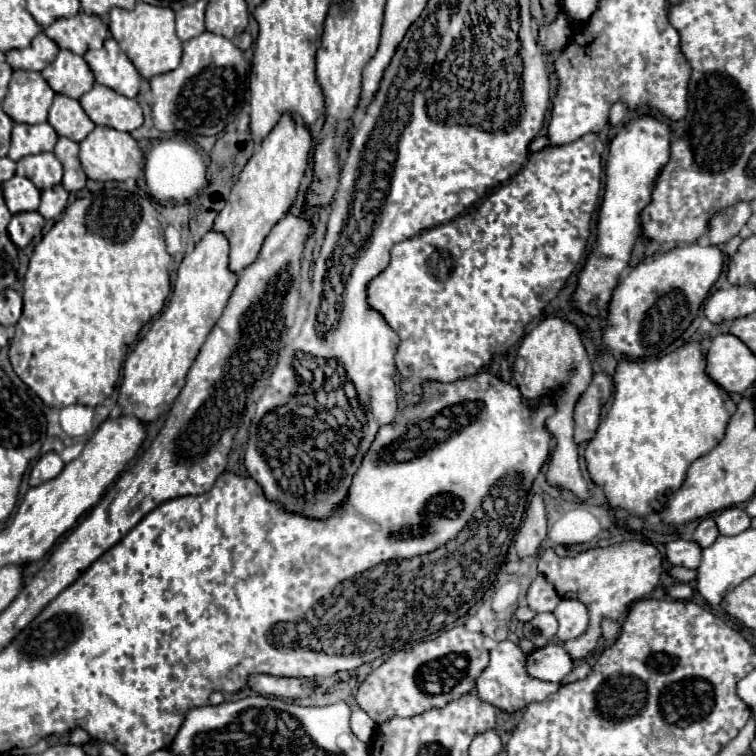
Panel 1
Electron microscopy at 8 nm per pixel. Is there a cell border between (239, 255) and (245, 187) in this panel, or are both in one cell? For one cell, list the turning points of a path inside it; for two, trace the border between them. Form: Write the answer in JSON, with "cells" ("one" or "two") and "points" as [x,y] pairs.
{"cells":"one","points":[[244,248]]}

